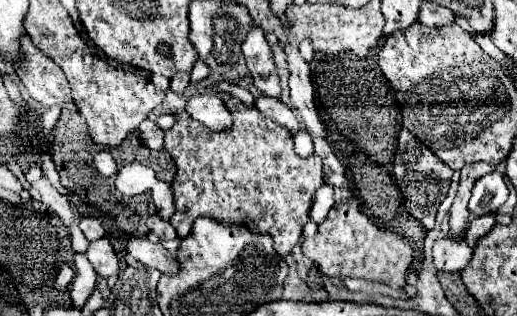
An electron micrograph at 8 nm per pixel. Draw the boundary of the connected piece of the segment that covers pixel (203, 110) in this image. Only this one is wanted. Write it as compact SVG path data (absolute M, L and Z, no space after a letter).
M213 93L189 97L187 113L193 119L205 123L209 129L215 129L215 131L229 129L229 125L231 125L231 113L227 111L225 103Z

